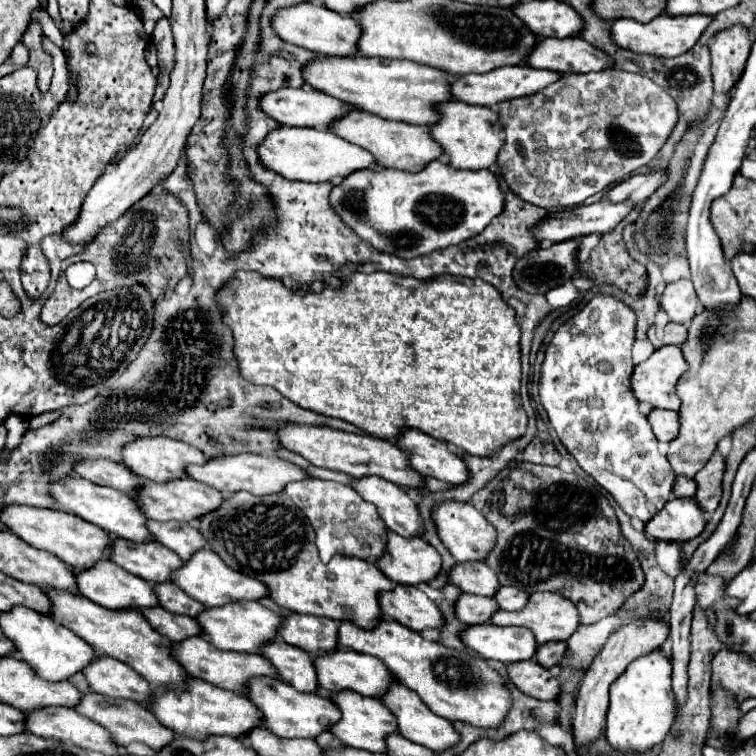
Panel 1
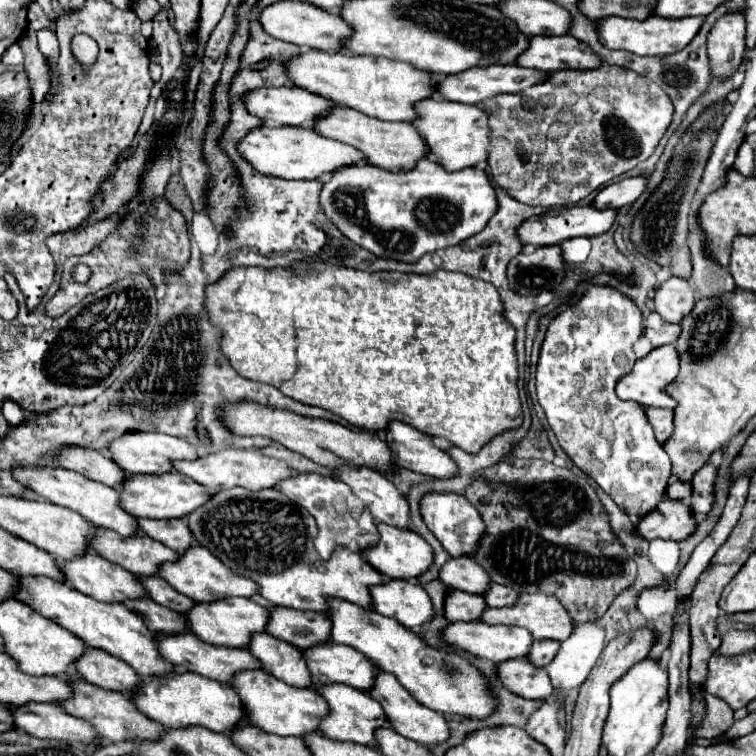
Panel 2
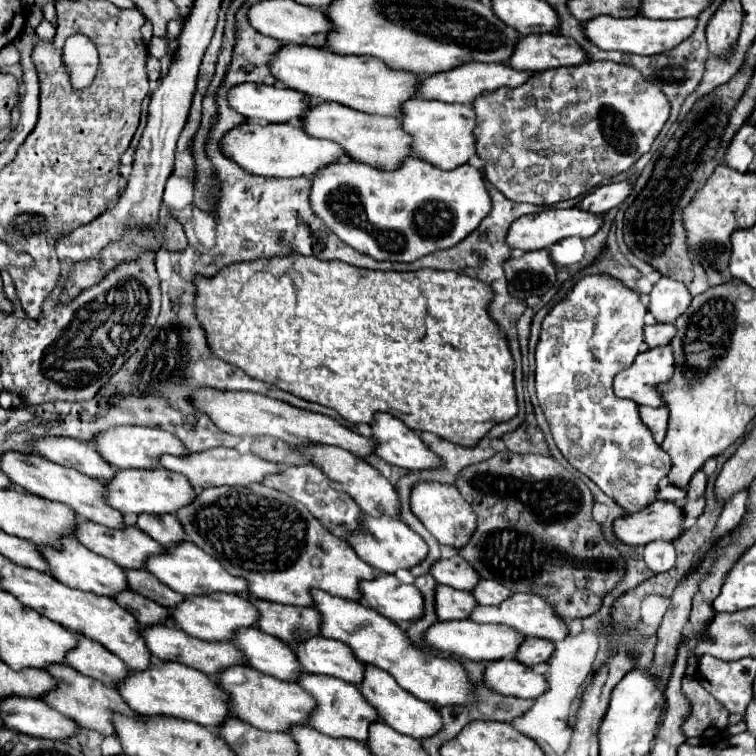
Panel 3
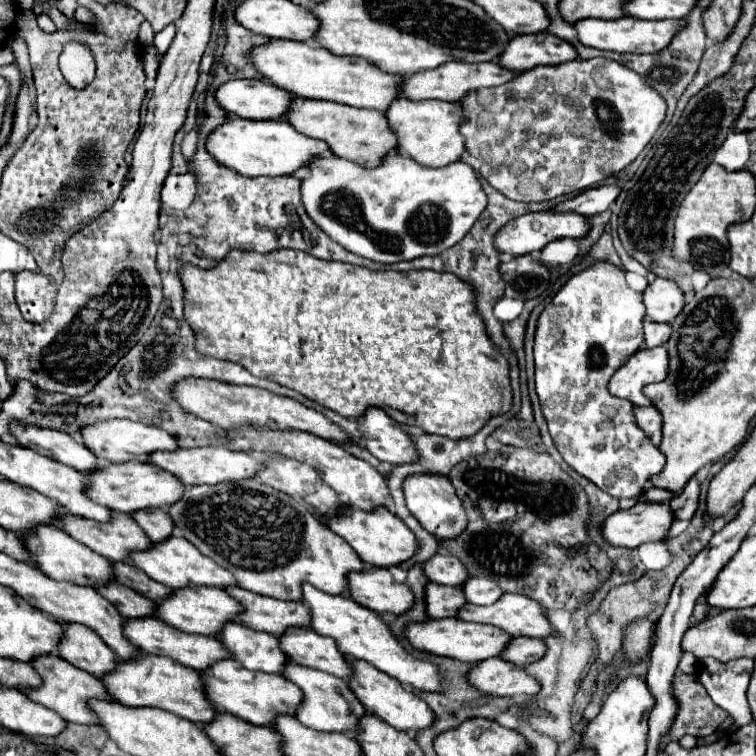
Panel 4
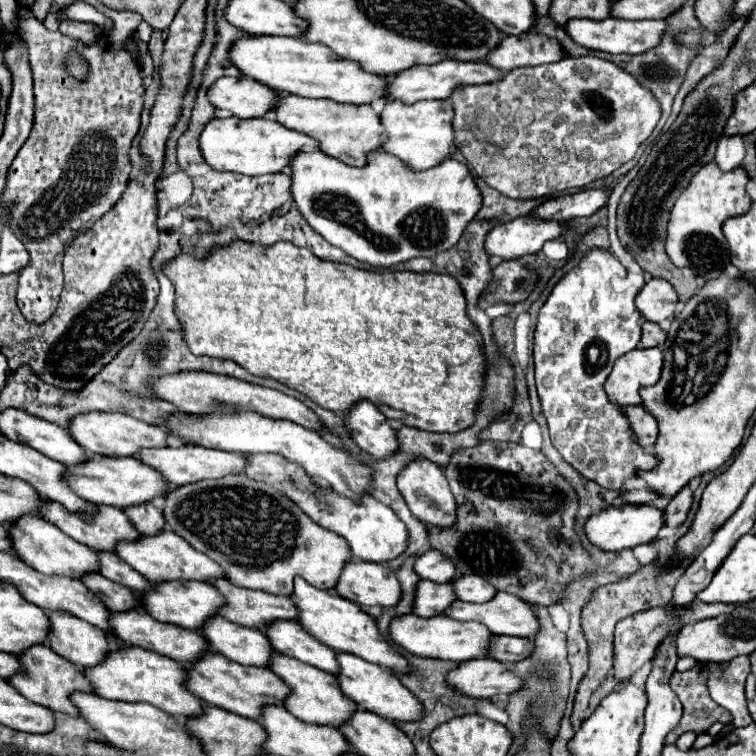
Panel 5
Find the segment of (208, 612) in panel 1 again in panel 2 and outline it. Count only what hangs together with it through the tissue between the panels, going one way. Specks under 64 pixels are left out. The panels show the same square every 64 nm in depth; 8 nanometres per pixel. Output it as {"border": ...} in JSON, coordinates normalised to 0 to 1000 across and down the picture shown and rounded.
{"border":[[[294,791],[280,796],[262,796],[241,815],[246,820],[249,836],[262,841],[265,847],[286,854],[302,852],[307,857],[325,854],[336,836],[349,836],[349,828],[354,823],[354,807],[341,802],[331,791]]]}

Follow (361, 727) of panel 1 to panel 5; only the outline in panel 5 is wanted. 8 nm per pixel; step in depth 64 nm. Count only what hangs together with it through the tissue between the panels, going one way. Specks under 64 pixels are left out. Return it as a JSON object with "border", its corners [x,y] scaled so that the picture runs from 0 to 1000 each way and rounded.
{"border":[[[360,862],[354,884],[365,894],[370,894],[378,902],[378,907],[384,910],[384,918],[376,926],[376,937],[381,942],[386,942],[389,947],[394,947],[397,952],[407,952],[410,958],[431,958],[431,960],[447,963],[450,952],[460,952],[463,944],[471,939],[471,931],[452,921],[452,915],[444,905],[444,894],[439,894],[434,889],[423,889],[423,884],[413,884],[410,878],[402,878],[392,870],[376,868],[370,862]]]}

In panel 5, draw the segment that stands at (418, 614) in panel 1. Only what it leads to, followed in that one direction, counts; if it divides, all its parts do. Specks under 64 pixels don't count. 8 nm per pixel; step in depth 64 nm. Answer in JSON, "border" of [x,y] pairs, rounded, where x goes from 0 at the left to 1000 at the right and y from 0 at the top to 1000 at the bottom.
{"border":[[[460,743],[442,783],[481,802],[521,802],[529,794],[529,772],[521,757],[497,743]]]}

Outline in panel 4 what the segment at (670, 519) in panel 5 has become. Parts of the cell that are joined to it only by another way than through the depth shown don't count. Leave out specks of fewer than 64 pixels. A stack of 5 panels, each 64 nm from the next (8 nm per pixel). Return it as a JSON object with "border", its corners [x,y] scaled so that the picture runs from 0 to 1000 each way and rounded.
{"border":[[[915,632],[905,651],[894,653],[889,661],[886,661],[886,672],[889,672],[889,680],[892,680],[892,688],[913,688],[921,677],[921,669],[923,669],[923,653],[926,653],[926,643],[923,638]]]}

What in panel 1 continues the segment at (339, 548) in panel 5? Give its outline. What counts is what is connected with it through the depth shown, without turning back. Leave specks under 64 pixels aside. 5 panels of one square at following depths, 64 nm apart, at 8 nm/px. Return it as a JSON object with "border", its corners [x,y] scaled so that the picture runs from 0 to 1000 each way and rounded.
{"border":[[[310,651],[294,661],[291,672],[265,683],[259,690],[275,725],[304,751],[349,770],[354,791],[365,799],[394,812],[418,812],[442,820],[460,817],[476,831],[489,831],[505,817],[497,783],[521,778],[521,770],[495,743],[471,735],[442,735],[429,746],[418,730],[413,693],[378,653],[333,656],[331,651]]]}

